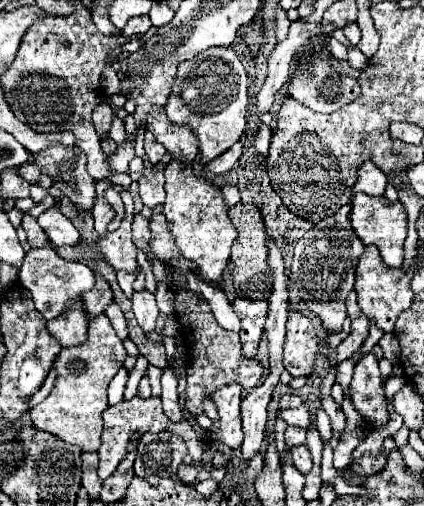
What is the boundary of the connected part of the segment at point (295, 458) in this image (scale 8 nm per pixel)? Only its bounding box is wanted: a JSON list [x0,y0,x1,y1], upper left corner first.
[290,446,312,474]

